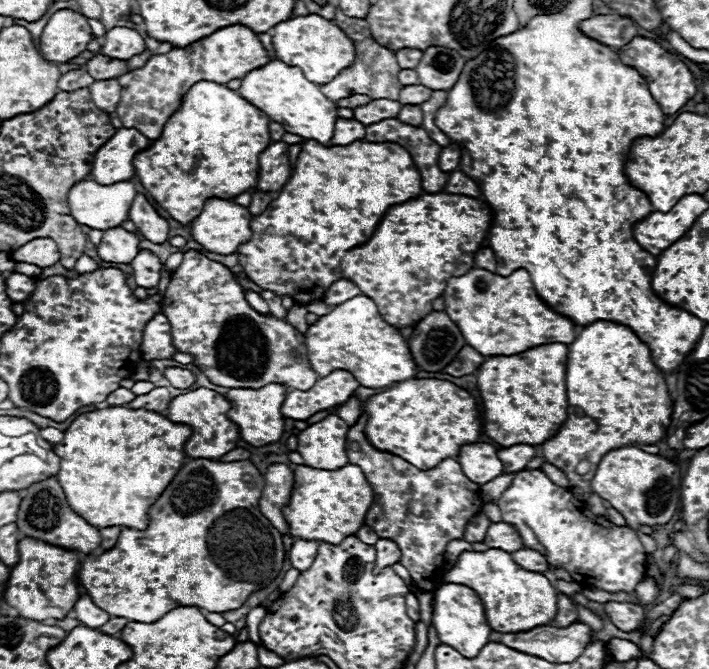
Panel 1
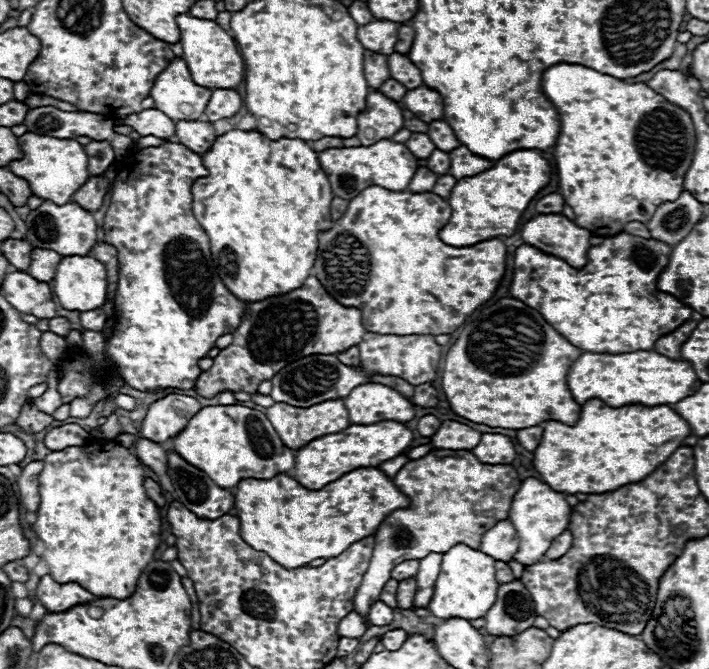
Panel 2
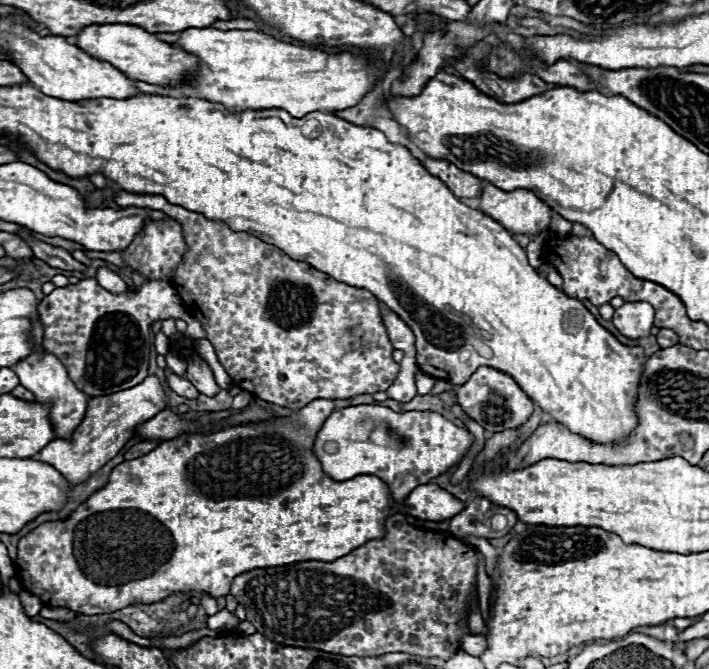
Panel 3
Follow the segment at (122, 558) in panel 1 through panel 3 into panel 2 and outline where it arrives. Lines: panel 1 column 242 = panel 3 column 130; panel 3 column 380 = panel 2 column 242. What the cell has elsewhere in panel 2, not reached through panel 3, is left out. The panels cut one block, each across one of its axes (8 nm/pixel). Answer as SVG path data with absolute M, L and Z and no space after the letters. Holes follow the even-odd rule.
M356 468L340 476L340 480L326 484L322 490L308 490L286 474L278 474L268 480L240 480L238 488L234 490L234 512L236 516L240 516L240 536L244 536L244 540L252 544L252 548L266 552L284 568L298 568L316 558L336 558L354 542L372 536L388 514L408 506L408 496L402 494L394 486L392 478L388 478L380 468Z

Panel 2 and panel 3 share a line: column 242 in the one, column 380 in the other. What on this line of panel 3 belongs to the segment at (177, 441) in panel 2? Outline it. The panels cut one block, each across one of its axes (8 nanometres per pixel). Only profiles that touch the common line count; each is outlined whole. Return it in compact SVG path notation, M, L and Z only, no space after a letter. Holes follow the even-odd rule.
M358 404L358 406L348 406L342 410L336 410L326 418L326 422L314 442L314 454L320 458L322 468L330 478L350 480L360 474L378 476L380 480L384 480L388 484L394 500L402 503L402 500L416 486L430 482L438 474L442 474L448 468L452 468L454 464L458 464L460 458L472 446L472 442L474 442L474 438L468 430L454 426L450 420L446 420L444 416L440 416L436 412L428 412L428 410L424 410L424 412L416 412L416 410L394 412L390 408L376 406L376 404Z

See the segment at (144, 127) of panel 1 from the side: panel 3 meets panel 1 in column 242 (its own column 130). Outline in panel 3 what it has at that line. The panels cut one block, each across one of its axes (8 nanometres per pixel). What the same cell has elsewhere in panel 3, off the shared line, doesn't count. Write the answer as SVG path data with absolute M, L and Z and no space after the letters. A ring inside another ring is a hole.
M92 24L84 26L78 32L78 48L82 48L86 54L90 54L96 60L110 62L120 72L128 74L134 80L148 82L148 84L160 84L160 86L176 86L182 80L190 78L196 72L198 58L192 54L186 54L180 48L172 48L166 42L160 42L156 34L144 32L138 26L126 26L126 24Z

